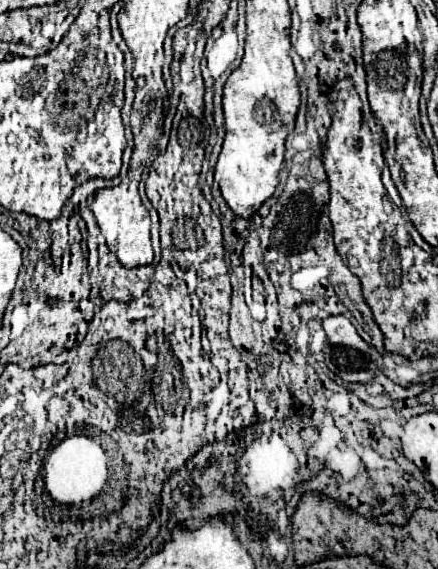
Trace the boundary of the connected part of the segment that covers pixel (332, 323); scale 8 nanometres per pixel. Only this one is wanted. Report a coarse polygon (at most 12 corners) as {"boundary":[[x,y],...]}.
{"boundary":[[345,316],[323,320],[327,366],[347,382],[383,384],[393,400],[393,384],[369,356],[369,344]]}

